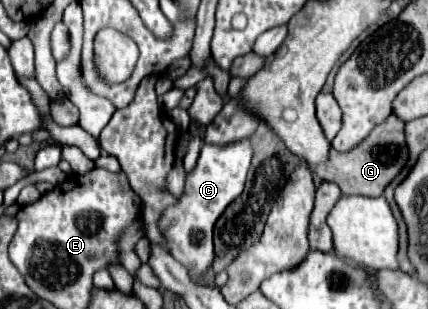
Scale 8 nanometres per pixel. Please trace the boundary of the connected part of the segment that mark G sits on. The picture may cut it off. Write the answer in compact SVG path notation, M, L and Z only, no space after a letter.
M390 114L374 132L354 150L350 152L336 152L330 150L330 160L326 164L316 166L316 174L322 180L336 182L344 194L362 194L362 196L382 196L384 188L400 174L400 170L408 162L408 148L406 148L406 134L404 122L398 116Z

